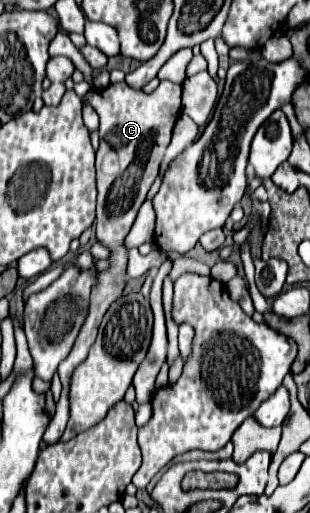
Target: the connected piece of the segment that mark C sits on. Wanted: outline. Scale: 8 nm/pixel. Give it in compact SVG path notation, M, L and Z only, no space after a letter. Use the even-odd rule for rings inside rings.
M160 81L158 89L154 93L144 93L130 89L126 83L114 83L106 89L94 89L84 99L96 109L100 115L100 147L96 151L96 171L98 171L98 213L96 213L96 237L100 243L110 247L112 251L112 265L106 273L98 273L98 283L92 289L90 299L90 311L86 317L86 323L80 329L80 335L70 351L70 355L60 363L58 375L62 381L62 395L56 403L56 415L50 421L44 443L56 445L66 429L68 423L68 381L72 379L72 373L84 357L88 357L88 349L96 341L98 327L102 323L102 317L112 301L116 301L122 295L122 289L126 285L126 247L122 245L124 237L128 235L136 213L140 205L146 199L148 189L152 187L154 179L158 177L158 167L164 157L166 147L170 145L172 127L180 115L182 103L182 87L172 81Z

